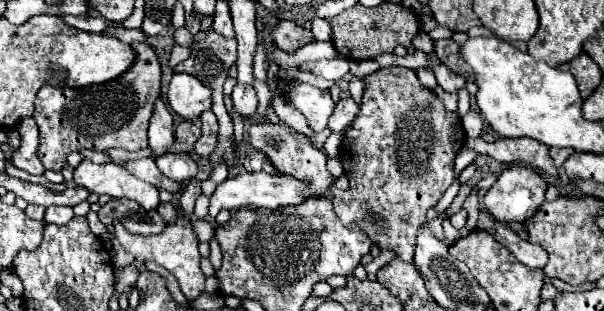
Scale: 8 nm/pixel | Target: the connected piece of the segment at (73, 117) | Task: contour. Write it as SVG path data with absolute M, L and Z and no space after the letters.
M137 42L131 44L137 60L117 80L85 88L53 88L43 86L35 100L35 122L39 126L39 160L47 170L59 172L67 156L79 148L109 150L123 148L129 152L147 148L147 126L153 114L153 104L161 94L161 64L155 50Z

